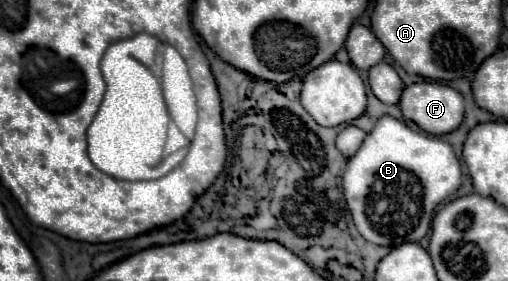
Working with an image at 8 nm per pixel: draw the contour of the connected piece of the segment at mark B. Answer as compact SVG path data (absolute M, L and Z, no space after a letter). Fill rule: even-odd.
M382 116L342 174L346 204L358 232L378 246L420 242L432 224L436 206L462 184L460 162L452 146L430 134L414 132L404 122Z

